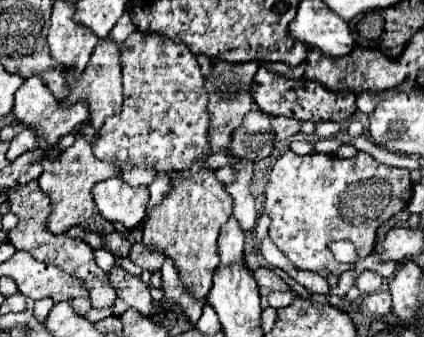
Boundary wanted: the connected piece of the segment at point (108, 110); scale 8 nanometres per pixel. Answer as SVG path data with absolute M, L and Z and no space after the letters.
M110 38L100 40L94 54L92 54L92 58L90 58L90 66L86 66L82 76L80 78L68 78L70 94L62 104L72 106L74 102L80 102L80 100L88 102L88 106L90 106L90 124L98 130L108 116L118 114L118 110L122 110L122 74L120 72L122 72L122 68L120 68L118 44L112 42Z

